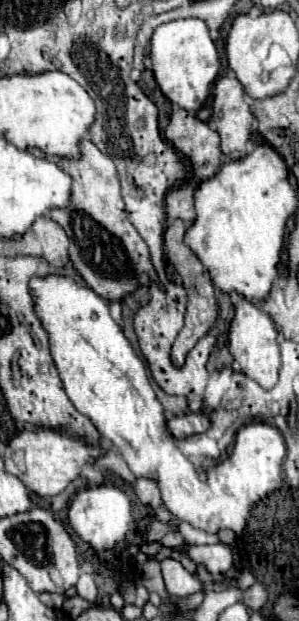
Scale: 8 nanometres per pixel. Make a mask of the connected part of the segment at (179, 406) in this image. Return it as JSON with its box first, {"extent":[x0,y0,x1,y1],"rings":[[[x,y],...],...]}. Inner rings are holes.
{"extent":[154,383,188,415],"rings":[[[154,383],[154,391],[156,391],[156,397],[158,397],[158,401],[162,403],[166,415],[182,415],[182,413],[188,409],[184,397],[172,397],[172,395],[166,395],[160,387],[156,387],[156,383]]]}

